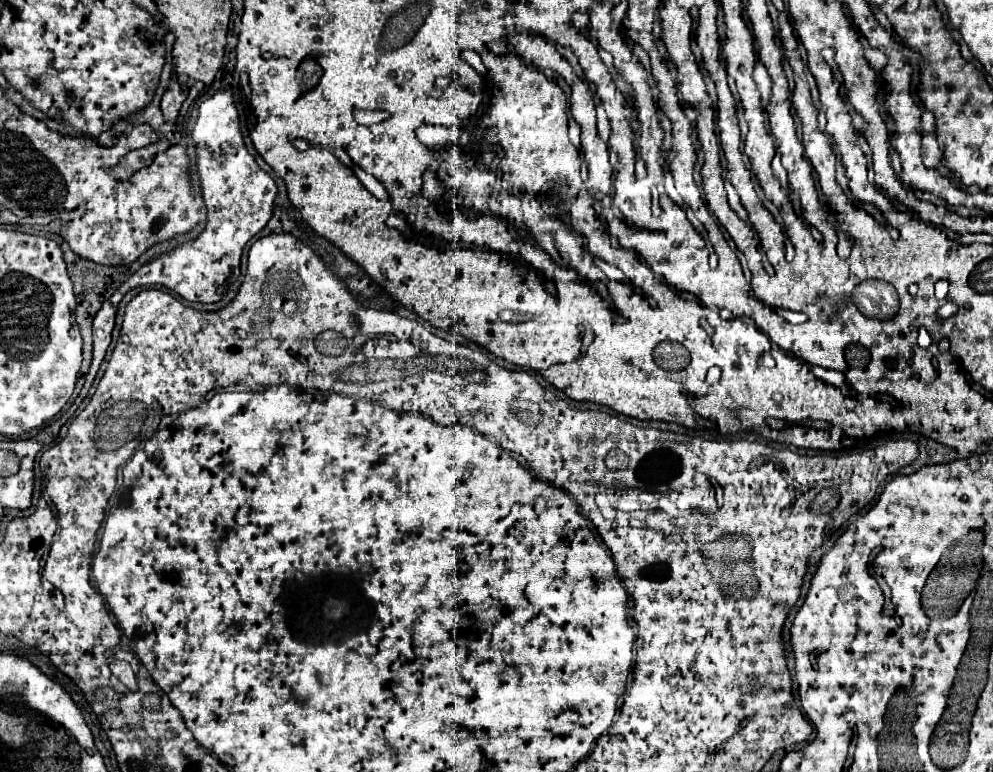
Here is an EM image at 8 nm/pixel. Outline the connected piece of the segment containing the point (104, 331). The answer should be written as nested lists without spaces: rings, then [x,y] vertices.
[[[100,309],[98,315],[94,317],[94,359],[92,359],[92,367],[86,375],[86,383],[84,383],[84,389],[88,389],[100,369],[100,363],[110,347],[110,341],[112,341],[112,329],[114,329],[114,323],[116,323],[116,311],[110,311],[110,309]]]

